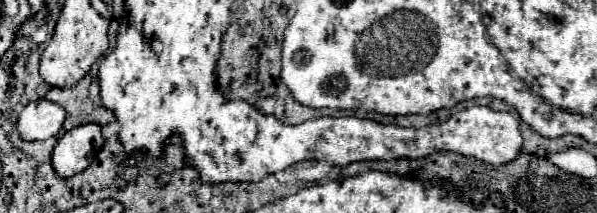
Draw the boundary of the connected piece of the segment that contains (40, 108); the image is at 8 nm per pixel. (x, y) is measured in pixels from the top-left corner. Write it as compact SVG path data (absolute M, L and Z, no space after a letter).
M36 100L24 106L18 116L18 132L20 138L26 142L32 140L48 140L58 134L66 118L66 112L50 102L50 100Z

